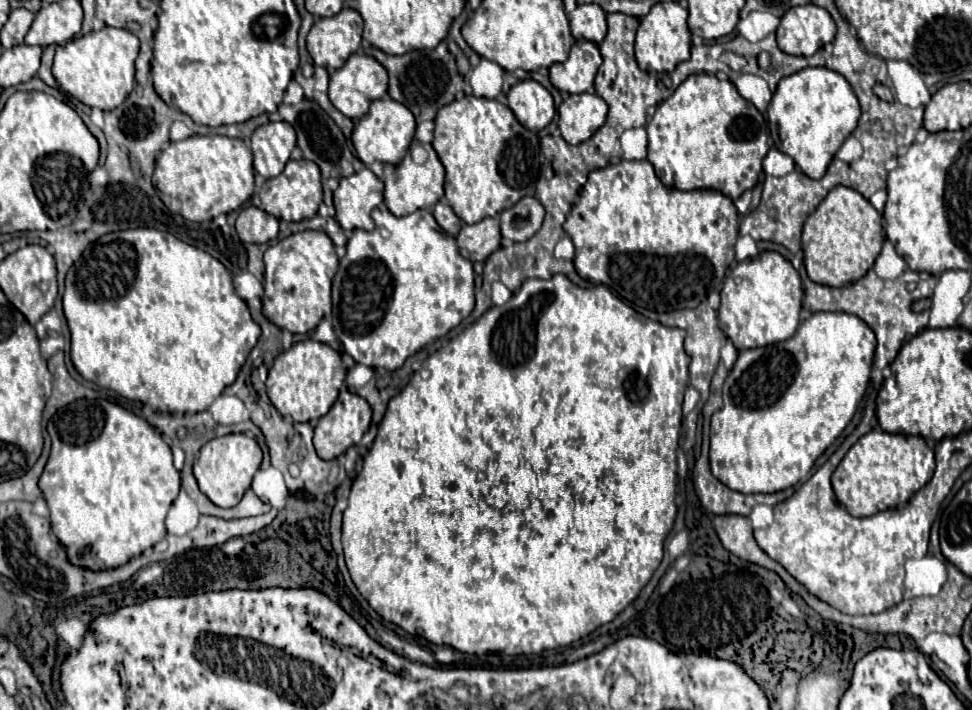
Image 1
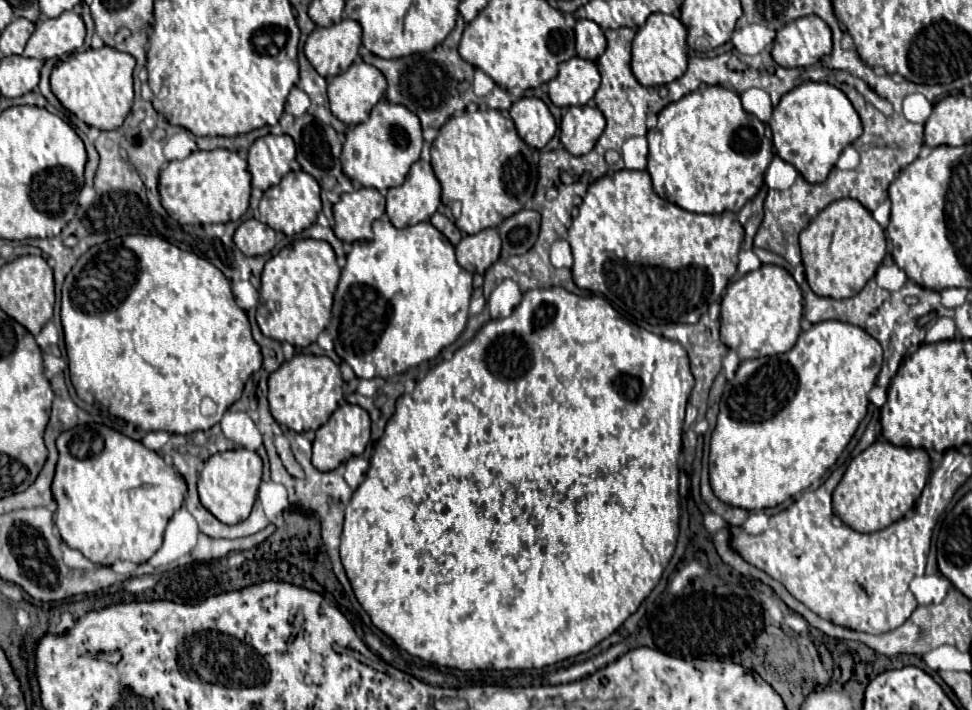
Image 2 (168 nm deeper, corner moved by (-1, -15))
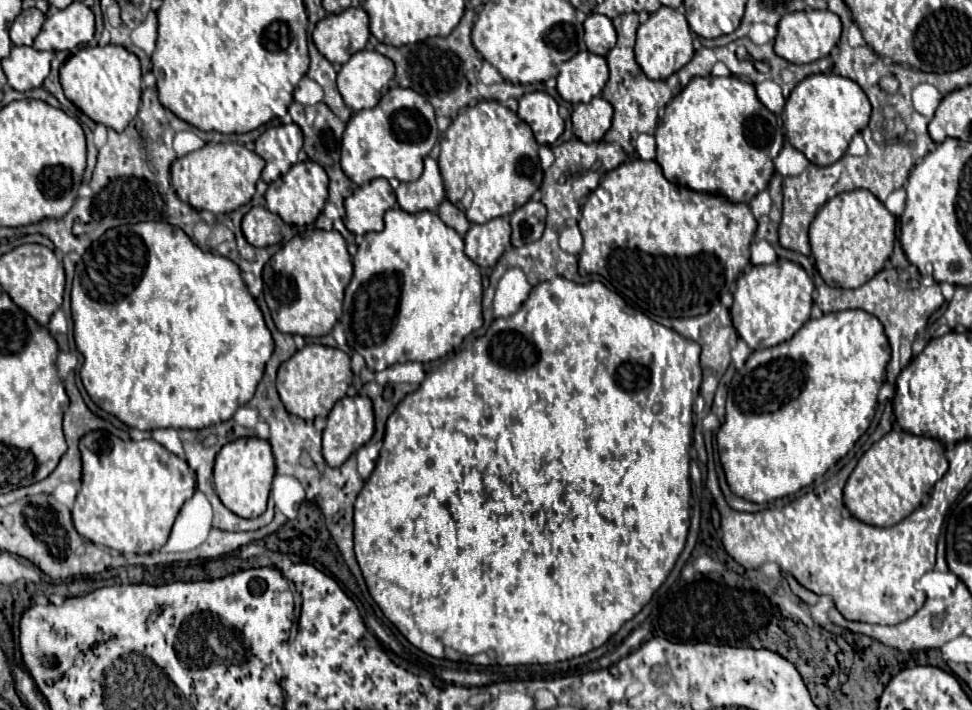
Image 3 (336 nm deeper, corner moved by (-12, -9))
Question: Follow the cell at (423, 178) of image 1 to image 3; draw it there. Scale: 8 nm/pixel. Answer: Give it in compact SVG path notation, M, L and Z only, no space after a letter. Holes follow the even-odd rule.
M425 157L423 163L425 163L423 175L417 181L401 183L395 189L397 203L407 213L435 211L441 205L441 201L445 201L445 187L443 187L437 161L431 157Z

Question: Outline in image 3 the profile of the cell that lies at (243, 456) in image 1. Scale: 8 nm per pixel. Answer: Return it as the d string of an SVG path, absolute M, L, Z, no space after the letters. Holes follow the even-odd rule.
M243 437L233 443L227 443L217 453L213 485L215 485L215 493L219 495L221 503L229 511L233 511L239 517L249 519L249 517L259 517L261 513L265 513L273 475L275 475L275 459L271 453L271 445L257 437L251 437L251 439Z

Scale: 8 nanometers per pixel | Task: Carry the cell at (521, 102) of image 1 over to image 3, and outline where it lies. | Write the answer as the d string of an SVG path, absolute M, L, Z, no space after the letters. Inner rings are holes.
M543 91L525 93L519 99L517 115L531 125L537 143L553 145L563 133L563 119L559 115L557 101Z

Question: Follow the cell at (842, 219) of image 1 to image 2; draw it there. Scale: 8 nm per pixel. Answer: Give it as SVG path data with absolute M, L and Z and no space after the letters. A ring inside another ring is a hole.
M838 199L822 209L800 233L800 249L812 291L822 297L846 299L856 295L874 277L886 255L886 235L872 213L856 199Z

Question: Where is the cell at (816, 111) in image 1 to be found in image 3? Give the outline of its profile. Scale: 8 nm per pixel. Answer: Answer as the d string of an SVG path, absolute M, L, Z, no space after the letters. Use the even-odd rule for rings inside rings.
M811 75L805 77L789 95L781 119L785 136L795 149L801 149L805 157L815 165L833 165L839 161L853 135L863 131L871 117L871 103L863 89L841 75Z

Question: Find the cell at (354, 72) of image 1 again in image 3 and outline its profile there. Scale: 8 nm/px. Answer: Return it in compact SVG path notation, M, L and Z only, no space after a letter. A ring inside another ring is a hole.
M377 51L355 53L337 73L337 87L345 105L353 111L373 109L389 91L395 77L393 63Z

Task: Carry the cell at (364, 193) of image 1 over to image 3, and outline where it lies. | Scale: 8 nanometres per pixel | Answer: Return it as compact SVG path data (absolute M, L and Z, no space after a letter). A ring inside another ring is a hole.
M365 183L345 199L345 227L355 235L365 235L369 231L383 229L383 215L393 205L387 203L377 191L375 183Z

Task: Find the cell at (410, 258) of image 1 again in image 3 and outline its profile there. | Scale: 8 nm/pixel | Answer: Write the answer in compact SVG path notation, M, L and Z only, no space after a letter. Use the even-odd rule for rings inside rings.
M389 209L385 213L385 229L381 233L365 235L365 241L353 257L353 267L353 279L345 289L341 323L349 347L361 353L367 367L373 371L383 371L389 365L407 361L435 361L459 347L471 331L483 325L483 284L479 267L465 257L463 237L447 227L433 211L411 215L401 209Z

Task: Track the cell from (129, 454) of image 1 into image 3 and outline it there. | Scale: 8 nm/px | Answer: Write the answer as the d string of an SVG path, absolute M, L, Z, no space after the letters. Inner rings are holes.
M89 431L79 441L81 451L81 489L73 505L73 523L81 537L93 541L95 545L109 547L121 555L131 553L153 553L159 551L171 533L173 521L183 507L183 503L195 493L195 473L189 469L187 461L169 453L163 445L153 439L143 441L121 441L117 435L107 431Z

